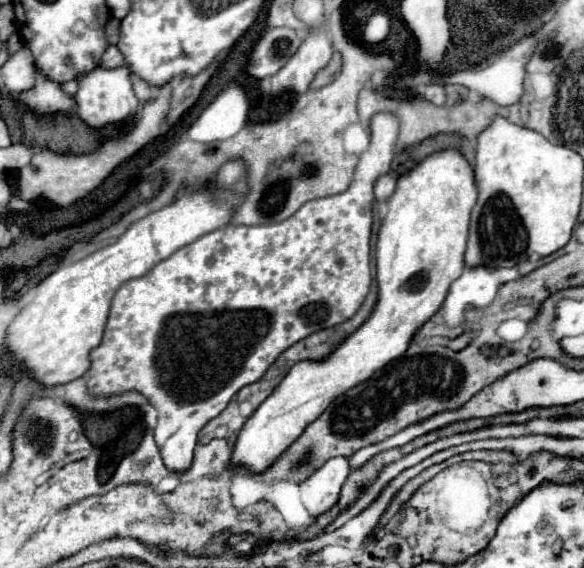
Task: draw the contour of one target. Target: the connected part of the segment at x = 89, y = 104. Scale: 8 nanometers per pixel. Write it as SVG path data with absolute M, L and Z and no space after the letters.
M120 65L114 69L104 69L96 67L90 73L82 73L76 77L78 81L78 91L74 93L76 101L76 113L78 117L82 115L82 121L88 123L94 129L100 129L110 123L120 123L126 119L132 119L138 113L138 99L132 91L132 81L130 81L130 67Z

